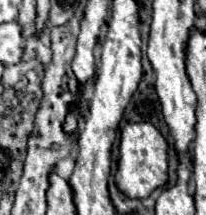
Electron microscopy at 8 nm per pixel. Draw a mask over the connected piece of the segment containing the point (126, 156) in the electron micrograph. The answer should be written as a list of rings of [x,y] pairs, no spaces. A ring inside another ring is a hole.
[[[127,123],[121,131],[121,157],[117,169],[117,185],[131,199],[145,199],[157,187],[169,181],[169,157],[167,139],[153,123]]]

